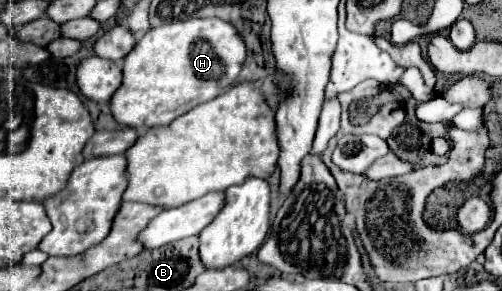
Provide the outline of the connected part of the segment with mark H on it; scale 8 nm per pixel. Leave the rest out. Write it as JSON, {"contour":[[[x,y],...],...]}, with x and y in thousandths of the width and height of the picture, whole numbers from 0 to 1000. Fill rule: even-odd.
{"contour":[[[376,62],[365,76],[341,76],[305,96],[265,158],[265,172],[245,206],[245,282],[217,344],[221,399],[233,426],[257,440],[333,433],[353,399],[384,378],[400,351],[424,344],[444,309],[452,309],[480,247],[488,192],[492,165],[488,144],[476,131],[472,103],[456,76],[444,76],[436,62],[404,62],[404,69]]]}

